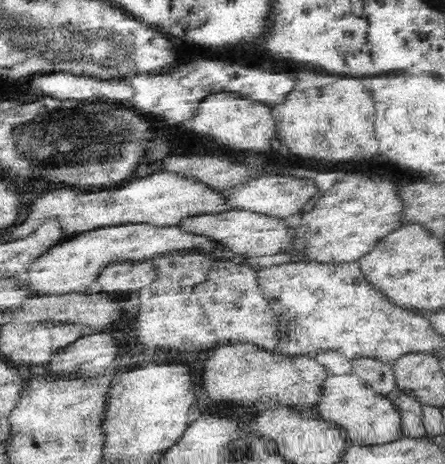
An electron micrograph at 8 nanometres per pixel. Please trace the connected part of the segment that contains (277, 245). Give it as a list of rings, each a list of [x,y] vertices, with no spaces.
[[[228,211],[228,213],[210,213],[210,215],[190,215],[180,219],[174,227],[178,227],[180,231],[186,231],[190,235],[202,235],[214,243],[218,243],[220,247],[224,247],[224,251],[232,251],[244,257],[262,257],[262,255],[274,255],[280,253],[280,249],[284,249],[290,241],[288,235],[288,225],[282,223],[282,219],[274,219],[268,215],[258,215],[258,213],[250,213],[250,211]]]

